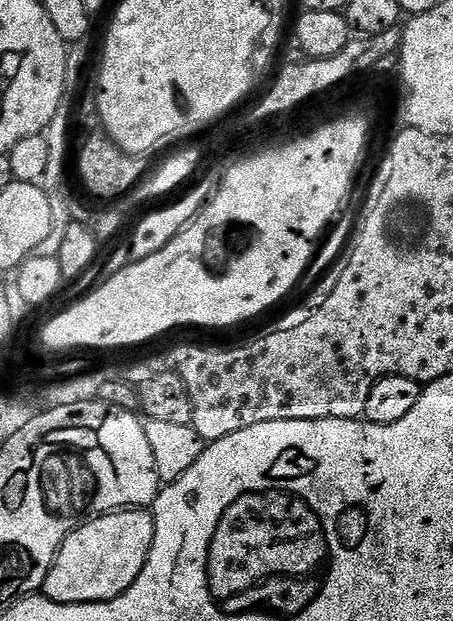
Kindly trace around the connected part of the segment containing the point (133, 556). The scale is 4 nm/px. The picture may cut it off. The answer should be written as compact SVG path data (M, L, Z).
M127 508L96 516L80 524L61 545L44 582L43 596L58 604L102 603L120 596L145 567L153 545L154 523L155 516L147 508Z

